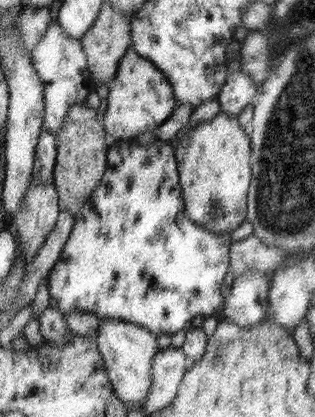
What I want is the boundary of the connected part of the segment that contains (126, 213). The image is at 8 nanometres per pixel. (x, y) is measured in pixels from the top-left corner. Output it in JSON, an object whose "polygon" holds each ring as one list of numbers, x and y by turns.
{"polygon":[[155,139,154,143,148,146,141,146,135,140,121,140,110,145,108,150,108,167,104,174,104,180,91,199,84,204,77,214,75,221,74,232,69,237,64,248,63,256,57,265,50,272,48,280,48,291,50,292,50,306,60,310,63,315,70,314,76,310,83,312,92,312,99,318,112,318,113,320,124,320,138,324,143,328,153,331,156,335,174,334,181,332,190,327,190,322,193,318,201,316,203,318,215,316,218,309,224,306,226,298,223,297,223,284,225,278,231,269,230,246,231,235,215,234,204,226,197,224,192,217,186,212,184,204,184,192,180,184,179,161,176,159,176,149,173,148,170,141]]}

